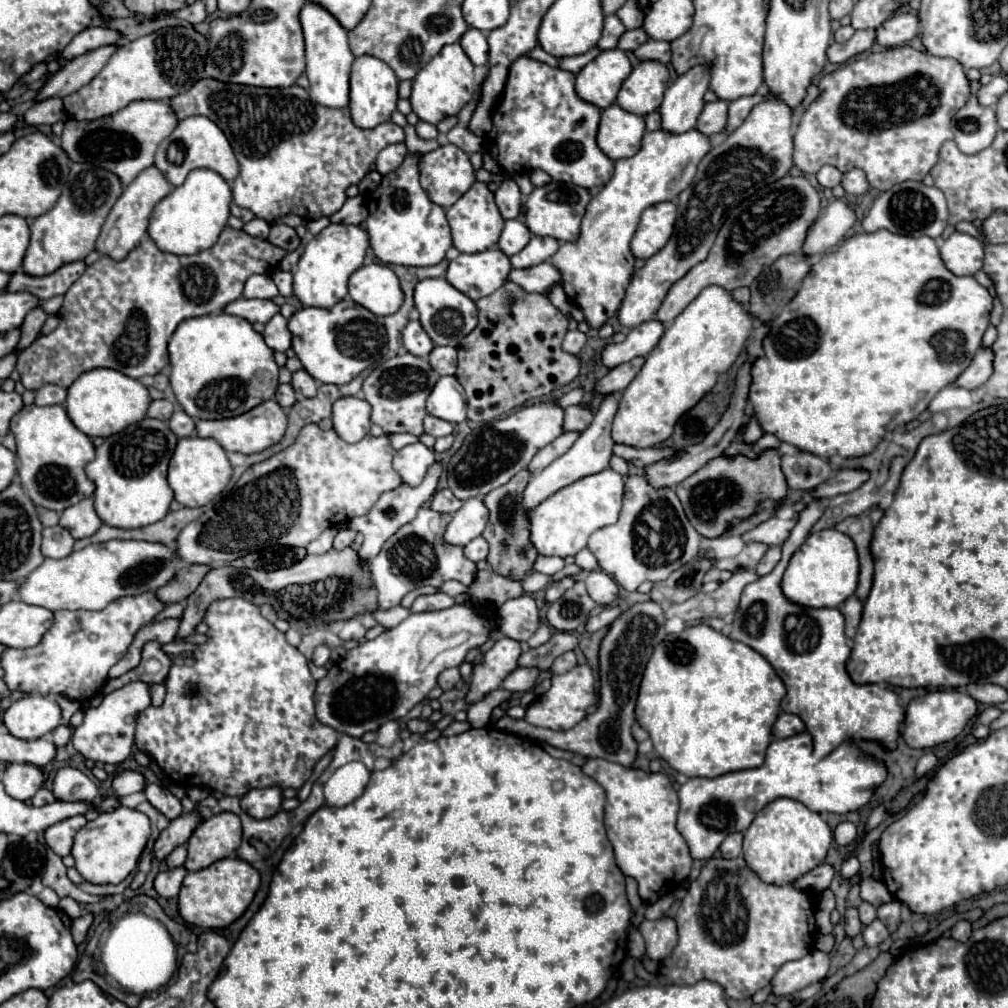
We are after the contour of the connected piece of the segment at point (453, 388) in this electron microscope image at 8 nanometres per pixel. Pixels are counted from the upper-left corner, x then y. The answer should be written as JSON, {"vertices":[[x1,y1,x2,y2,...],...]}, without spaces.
{"vertices":[[441,377,427,399,427,413,453,425,467,419,465,391,455,377]]}

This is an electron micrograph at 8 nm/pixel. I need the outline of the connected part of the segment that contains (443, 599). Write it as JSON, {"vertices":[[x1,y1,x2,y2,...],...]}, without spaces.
{"vertices":[[433,593,433,595,421,595,415,599,415,603,411,605,411,611,413,613,419,613,419,611,439,611,439,609,447,609,447,607,453,607,455,605,455,599,445,595,445,593]]}

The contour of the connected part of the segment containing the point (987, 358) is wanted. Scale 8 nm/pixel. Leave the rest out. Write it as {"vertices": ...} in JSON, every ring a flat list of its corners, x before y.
{"vertices":[[981,347,965,373,961,373,961,377,955,381,955,385,965,389,977,389,979,385,983,385,993,375,993,357,995,355,991,349]]}

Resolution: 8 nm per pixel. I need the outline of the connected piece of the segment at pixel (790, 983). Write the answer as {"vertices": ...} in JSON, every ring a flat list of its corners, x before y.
{"vertices":[[809,951,797,961,787,961,773,977,775,995,793,995,811,983,823,979,829,971,829,955,823,951]]}

